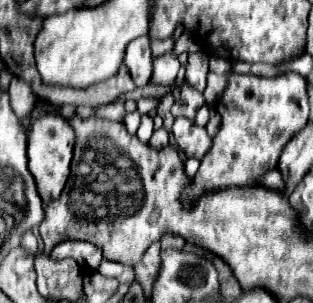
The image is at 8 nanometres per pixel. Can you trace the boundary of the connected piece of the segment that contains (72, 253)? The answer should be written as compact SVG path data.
M66 240L60 242L52 254L52 260L62 260L62 258L74 258L82 268L86 270L96 270L96 266L102 260L102 248L90 244L90 242L82 242L82 240Z

